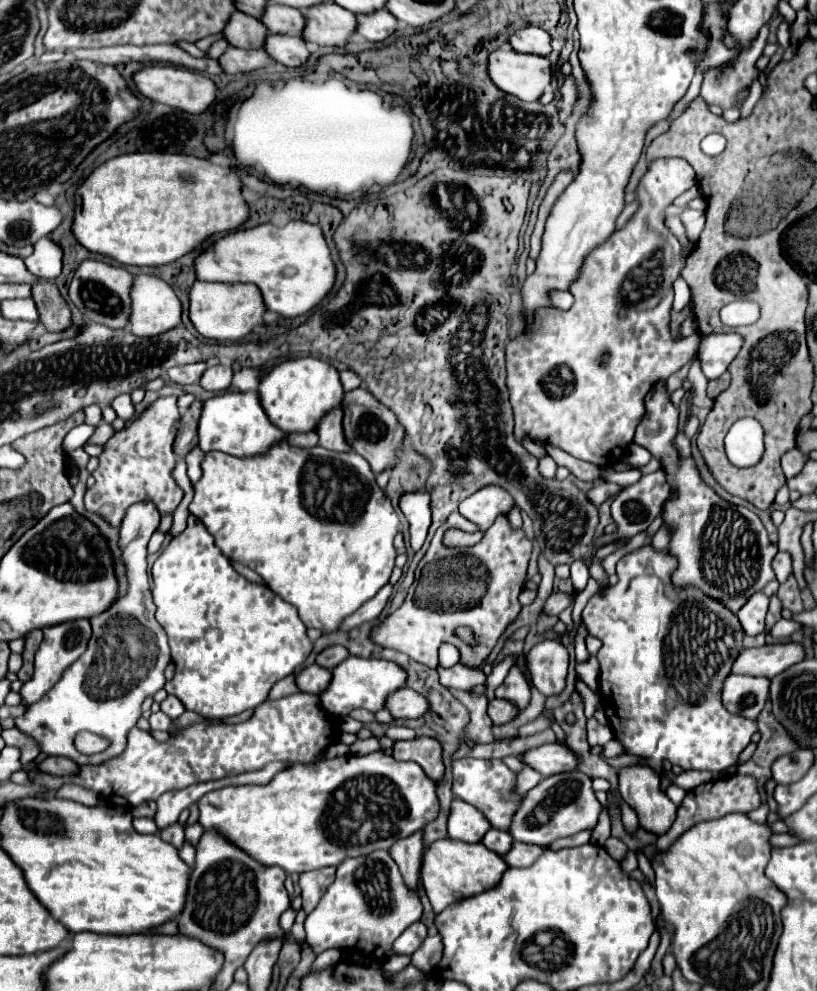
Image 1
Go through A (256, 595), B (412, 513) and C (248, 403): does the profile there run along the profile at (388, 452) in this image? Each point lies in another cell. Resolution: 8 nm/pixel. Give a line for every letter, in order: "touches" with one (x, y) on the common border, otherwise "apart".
A: apart
B: apart
C: apart

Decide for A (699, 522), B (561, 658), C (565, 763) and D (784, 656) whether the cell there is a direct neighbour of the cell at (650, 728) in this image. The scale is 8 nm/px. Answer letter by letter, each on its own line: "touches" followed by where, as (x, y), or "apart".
A: touches (695, 587)
B: apart
C: apart
D: touches (734, 660)

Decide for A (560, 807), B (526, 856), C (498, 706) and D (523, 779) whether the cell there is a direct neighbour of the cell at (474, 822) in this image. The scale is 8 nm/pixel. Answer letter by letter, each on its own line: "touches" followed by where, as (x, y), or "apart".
A: apart
B: apart
C: apart
D: apart

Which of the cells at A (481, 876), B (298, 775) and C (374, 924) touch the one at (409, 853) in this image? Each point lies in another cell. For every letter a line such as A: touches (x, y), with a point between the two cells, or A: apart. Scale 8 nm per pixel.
A: touches (420, 863)
B: touches (404, 837)
C: touches (400, 871)

